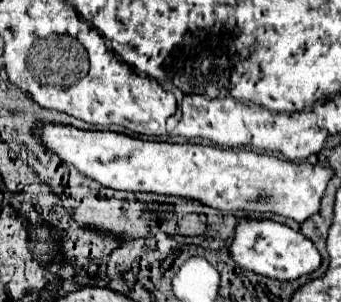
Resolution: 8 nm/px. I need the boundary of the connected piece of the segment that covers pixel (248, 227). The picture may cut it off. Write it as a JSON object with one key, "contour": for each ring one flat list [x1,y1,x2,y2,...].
{"contour":[[243,219,237,225,235,239,231,243,231,257,245,269,251,269,259,275,267,275,279,281,293,281,301,275,313,273,321,267,321,255,313,241,309,241,303,233,293,231,287,225,275,221,247,221]]}

